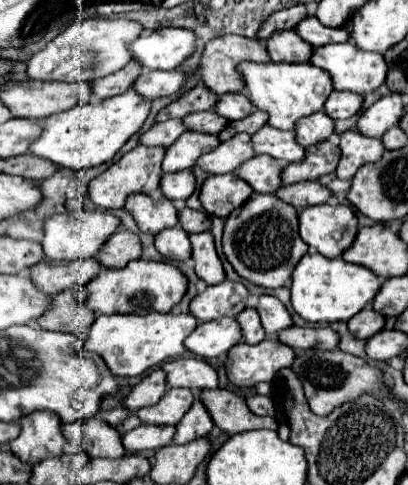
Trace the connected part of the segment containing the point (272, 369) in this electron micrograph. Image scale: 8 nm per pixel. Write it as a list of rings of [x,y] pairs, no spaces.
[[[264,339],[258,345],[238,343],[228,353],[228,379],[242,389],[248,389],[260,381],[274,381],[280,369],[290,367],[294,357],[294,349],[282,345],[278,339]]]

